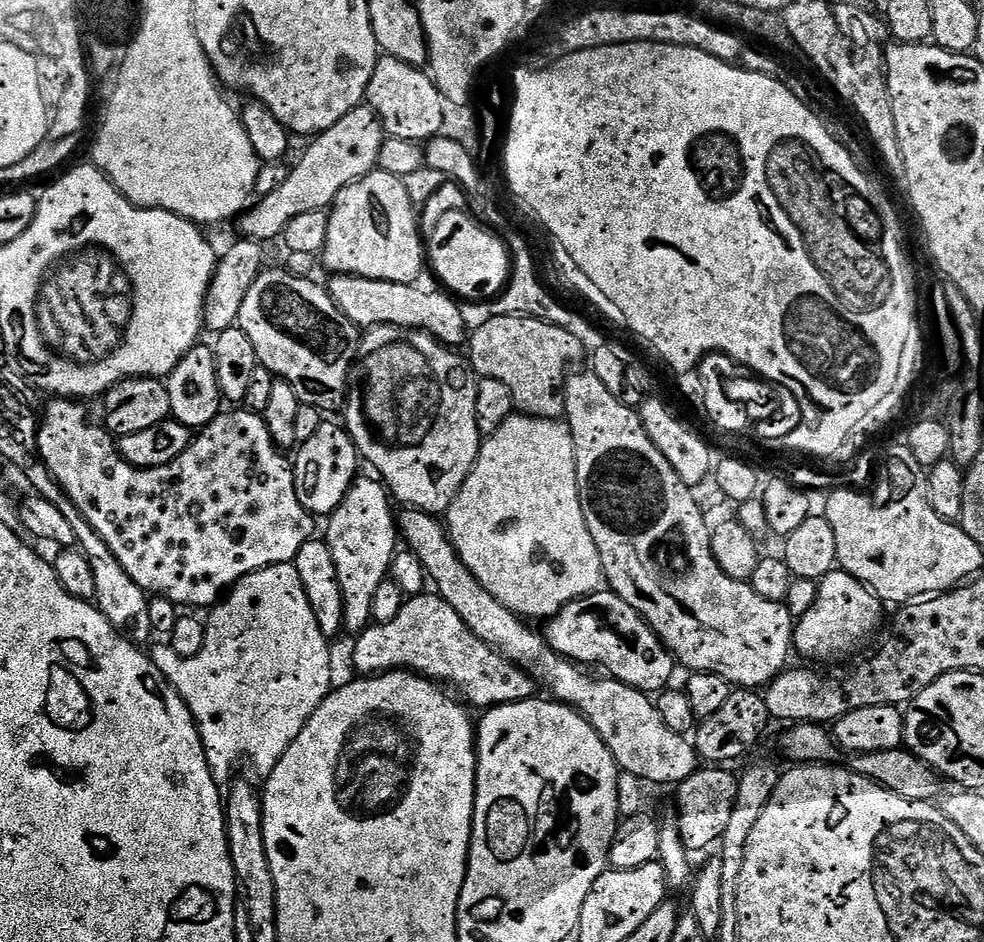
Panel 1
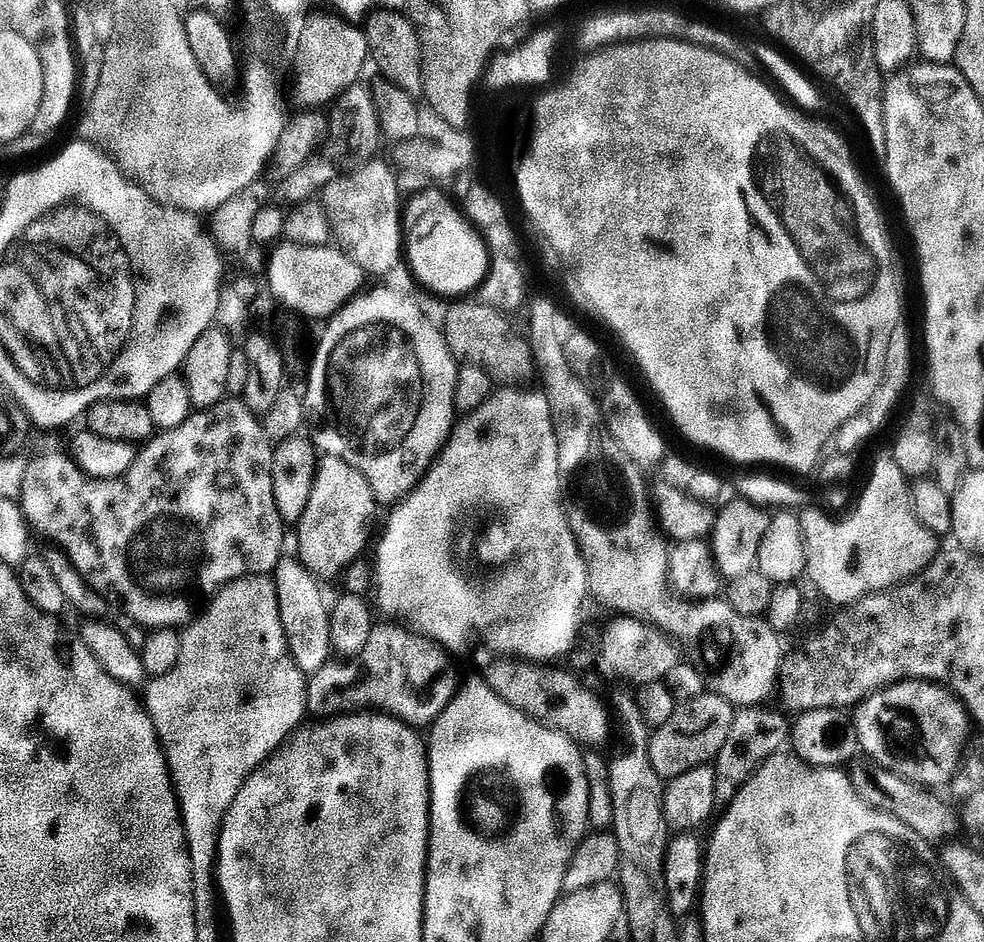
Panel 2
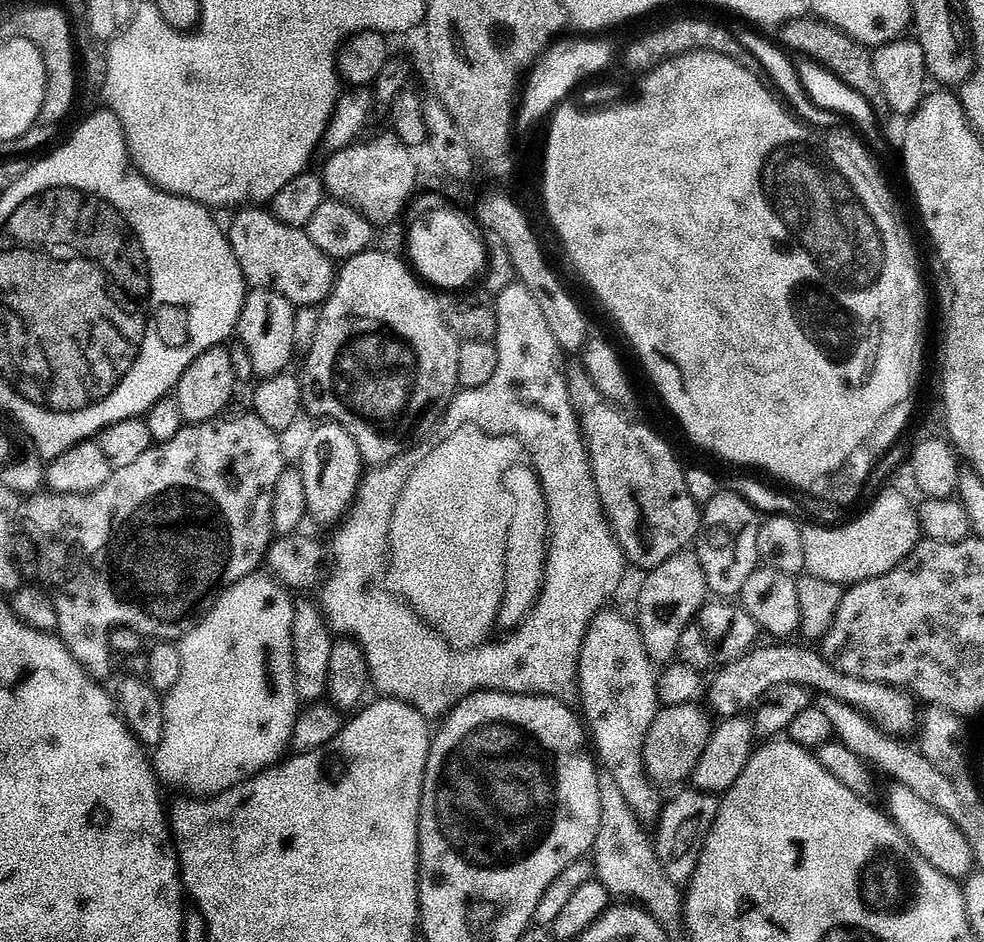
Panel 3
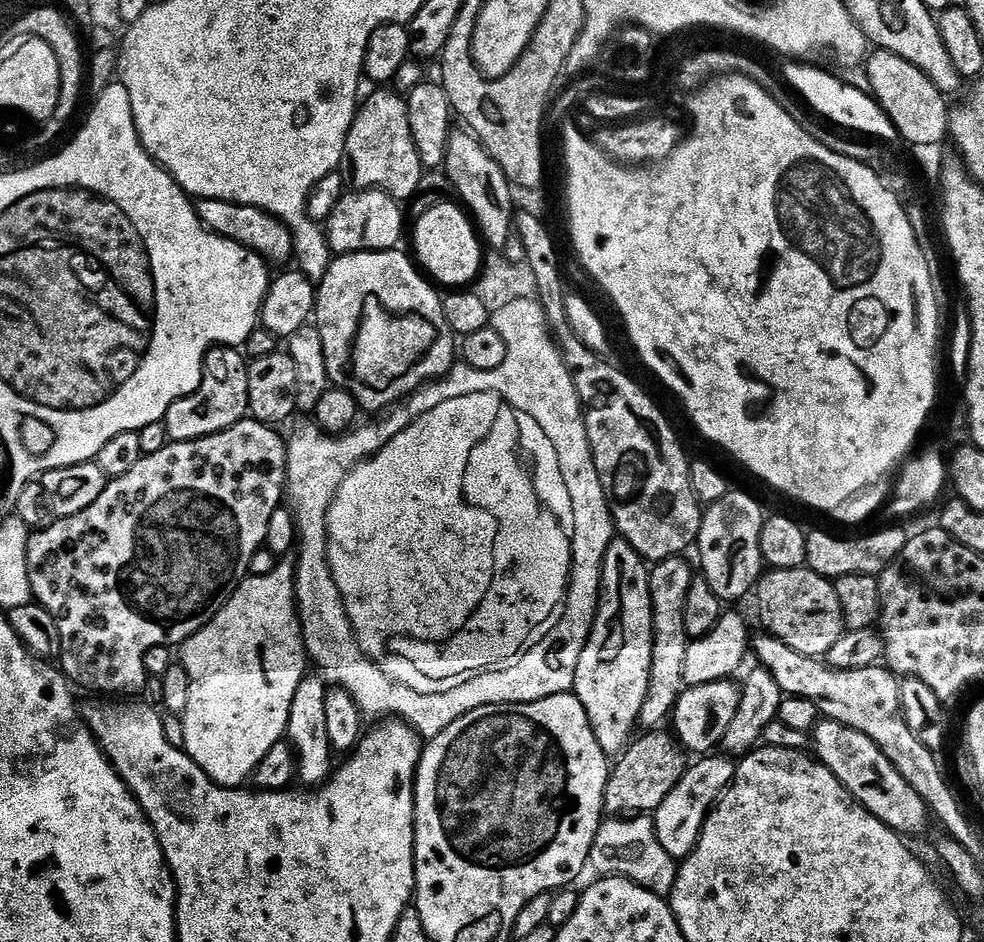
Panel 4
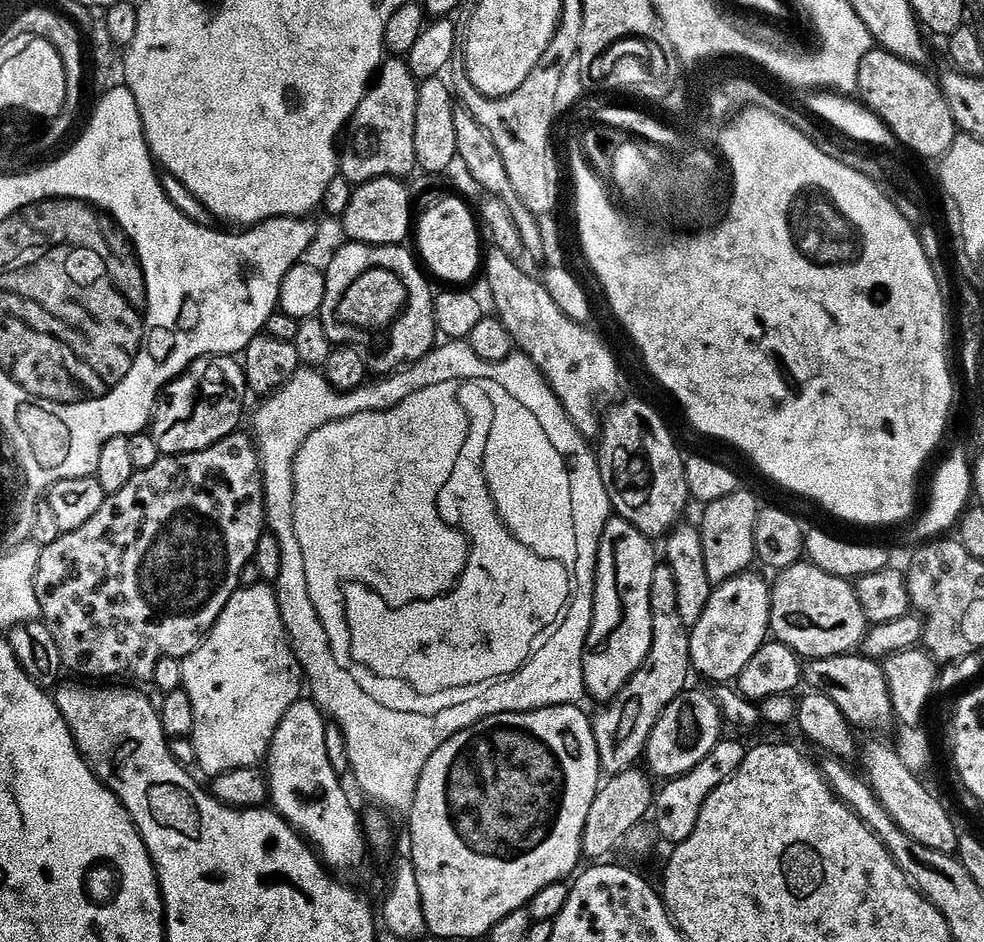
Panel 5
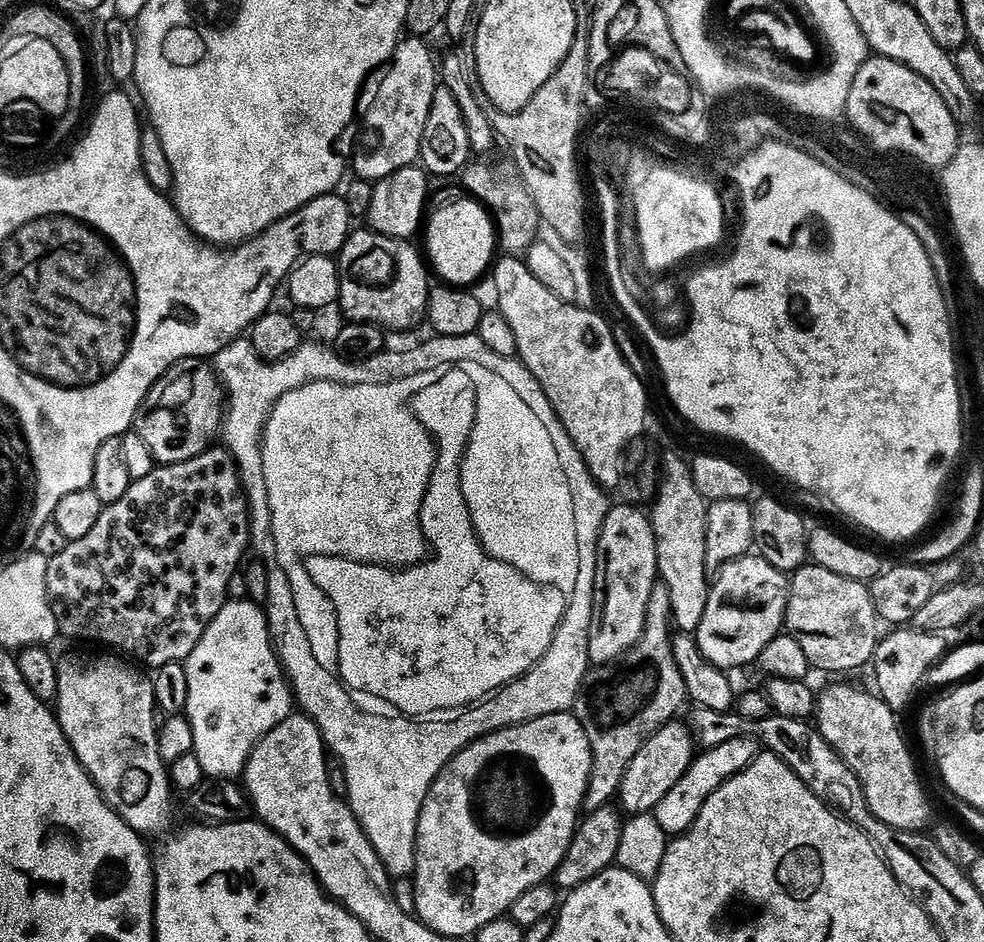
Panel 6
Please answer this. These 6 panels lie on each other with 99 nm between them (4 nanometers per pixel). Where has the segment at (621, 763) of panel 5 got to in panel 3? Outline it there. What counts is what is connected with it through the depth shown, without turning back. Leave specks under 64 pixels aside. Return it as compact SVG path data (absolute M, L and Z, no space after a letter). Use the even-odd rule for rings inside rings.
M685 550L662 562L662 566L651 569L645 576L648 577L640 588L634 619L653 664L668 666L677 659L676 651L678 641L682 639L682 630L692 625L699 617L704 604L710 600L708 571L702 566L695 551Z

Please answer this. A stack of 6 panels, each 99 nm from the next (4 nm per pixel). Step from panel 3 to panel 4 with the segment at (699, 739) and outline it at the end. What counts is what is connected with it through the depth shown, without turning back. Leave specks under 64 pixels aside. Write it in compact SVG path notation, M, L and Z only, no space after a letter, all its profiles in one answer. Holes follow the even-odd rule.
M648 730L637 735L611 765L604 791L604 811L609 817L621 814L652 814L678 786L690 767L689 757L671 731ZM644 735L644 736L643 736ZM685 756L685 757L684 757ZM617 763L617 764L616 764Z

